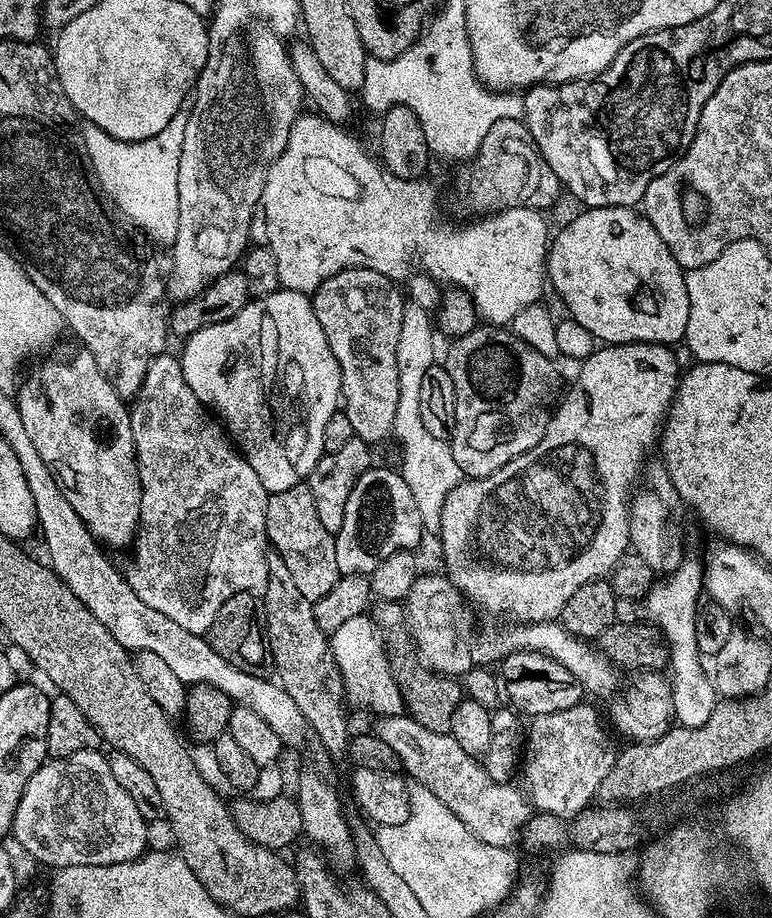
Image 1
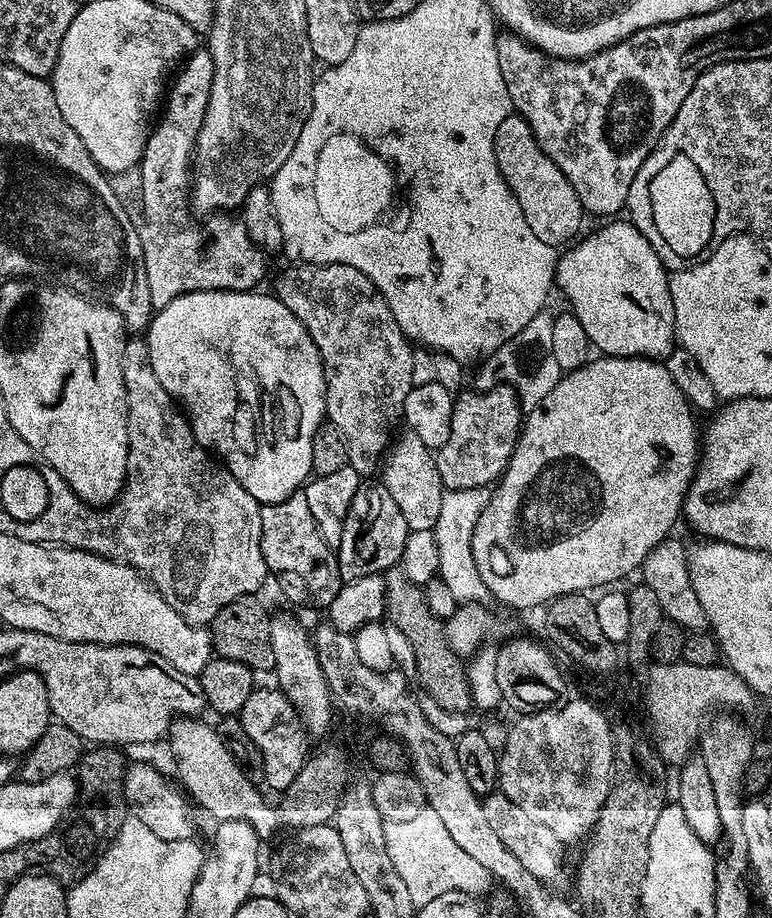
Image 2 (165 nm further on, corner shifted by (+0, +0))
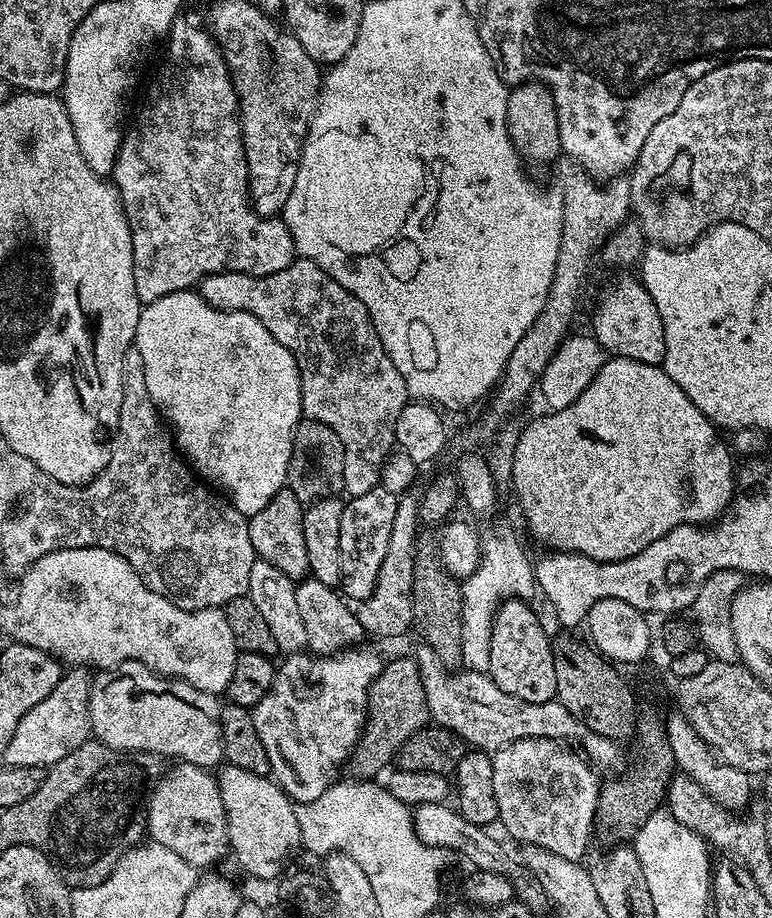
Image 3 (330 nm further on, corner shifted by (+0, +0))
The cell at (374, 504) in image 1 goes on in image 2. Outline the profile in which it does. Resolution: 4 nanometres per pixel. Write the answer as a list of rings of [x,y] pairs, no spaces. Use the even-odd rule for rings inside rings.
[[[381,482],[361,483],[358,494],[354,494],[354,502],[350,502],[350,510],[346,514],[346,526],[342,530],[342,542],[338,549],[341,581],[347,582],[379,576],[399,565],[400,555],[406,546],[409,528],[406,519],[402,518],[398,505],[390,498],[390,493]]]

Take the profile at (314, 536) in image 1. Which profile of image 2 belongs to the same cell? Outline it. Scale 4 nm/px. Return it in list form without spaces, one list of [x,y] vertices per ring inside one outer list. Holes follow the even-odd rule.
[[[302,490],[290,494],[282,502],[263,505],[262,514],[262,558],[268,567],[268,575],[280,588],[284,588],[284,596],[292,604],[300,608],[320,608],[326,610],[330,602],[334,602],[334,594],[342,587],[340,578],[340,561],[337,553],[326,546],[322,534],[318,534],[318,526],[310,515],[310,505],[306,503],[306,494]]]

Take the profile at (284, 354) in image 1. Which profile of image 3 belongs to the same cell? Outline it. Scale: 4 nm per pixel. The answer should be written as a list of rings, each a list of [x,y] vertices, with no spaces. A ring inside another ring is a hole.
[[[196,290],[166,294],[154,302],[143,305],[138,318],[134,346],[138,350],[138,354],[142,354],[146,390],[156,403],[161,417],[170,425],[177,449],[186,457],[187,463],[194,469],[197,477],[203,478],[209,485],[215,486],[217,489],[225,488],[225,490],[220,490],[226,493],[227,499],[243,516],[251,518],[254,514],[258,514],[258,510],[262,510],[262,506],[266,506],[266,502],[270,502],[270,498],[274,498],[274,494],[278,494],[280,489],[288,483],[292,435],[302,419],[300,371],[294,354],[286,346],[282,346],[282,342],[278,342],[278,338],[274,338],[274,334],[270,334],[270,330],[266,330],[266,326],[262,326],[262,322],[258,318],[254,318],[248,312],[225,312],[222,308],[215,308],[201,298],[199,291]]]

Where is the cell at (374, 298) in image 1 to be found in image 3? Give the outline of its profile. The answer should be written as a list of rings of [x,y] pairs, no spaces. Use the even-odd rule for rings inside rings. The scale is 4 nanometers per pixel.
[[[303,258],[293,260],[292,265],[286,270],[278,270],[278,274],[251,276],[245,272],[215,272],[200,281],[198,291],[201,298],[215,308],[222,308],[225,312],[248,312],[254,318],[258,318],[262,322],[262,326],[266,326],[266,330],[270,330],[270,334],[274,334],[274,338],[278,338],[278,342],[282,342],[282,346],[286,346],[291,350],[296,359],[298,370],[300,371],[300,389],[302,390],[301,413],[303,413],[307,419],[317,420],[326,426],[330,426],[338,434],[338,438],[342,438],[342,446],[346,450],[344,492],[347,493],[349,497],[354,497],[361,496],[377,488],[381,483],[384,464],[397,447],[396,423],[398,422],[398,414],[402,414],[402,410],[405,404],[409,403],[410,397],[406,382],[402,378],[402,374],[398,372],[398,366],[394,366],[390,354],[388,354],[382,346],[382,342],[376,333],[376,327],[372,325],[372,319],[363,302],[354,294],[350,294],[350,290],[346,290],[341,284],[334,282],[334,278],[330,278],[330,274],[326,274],[321,270],[313,260]]]

